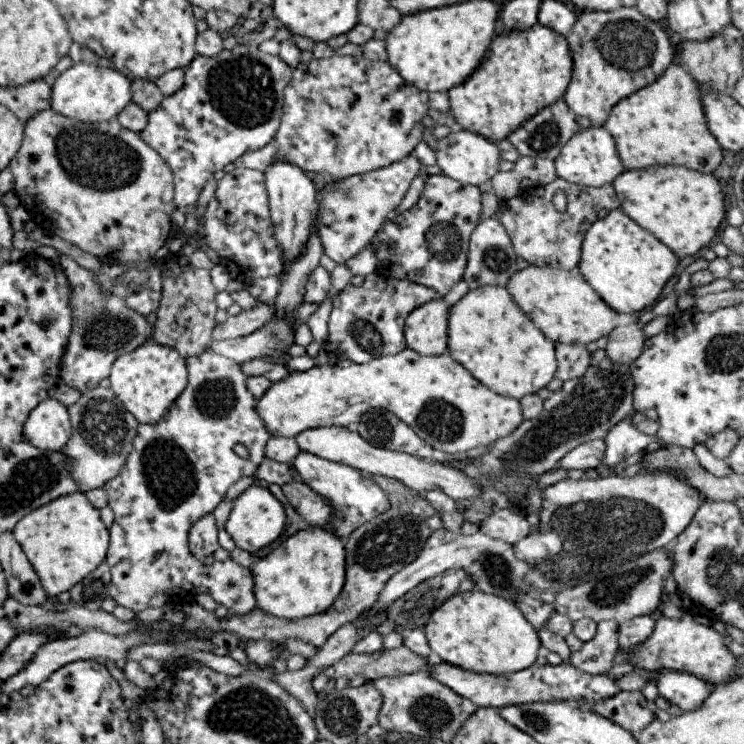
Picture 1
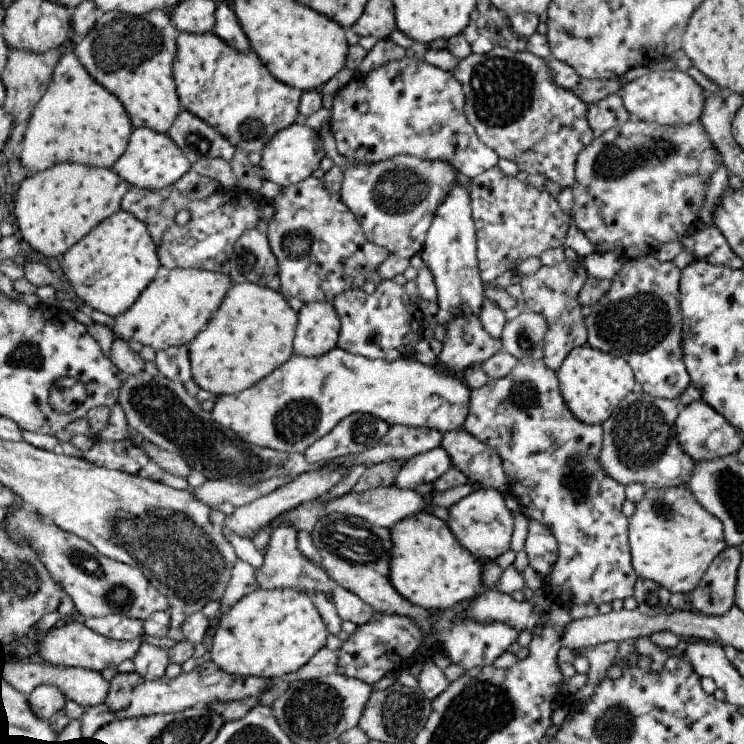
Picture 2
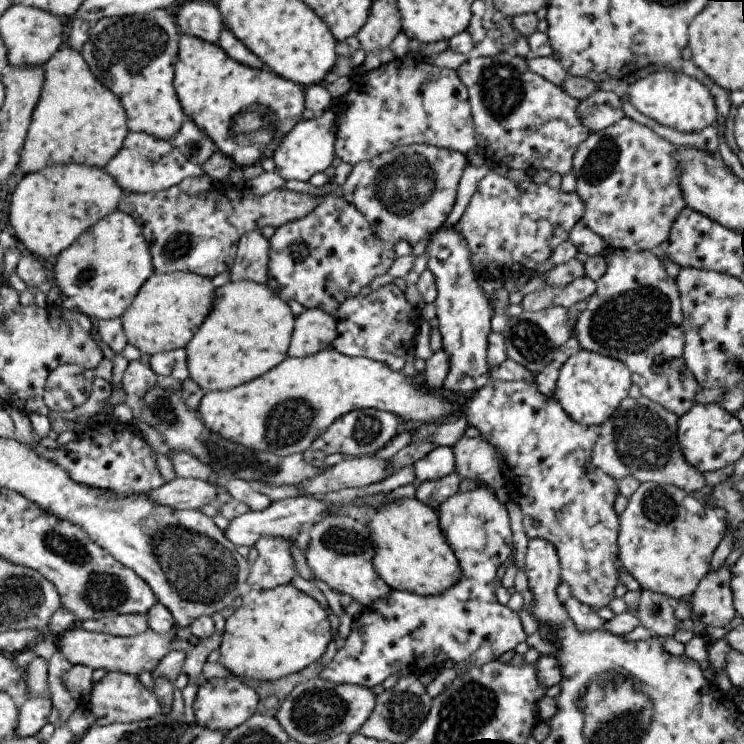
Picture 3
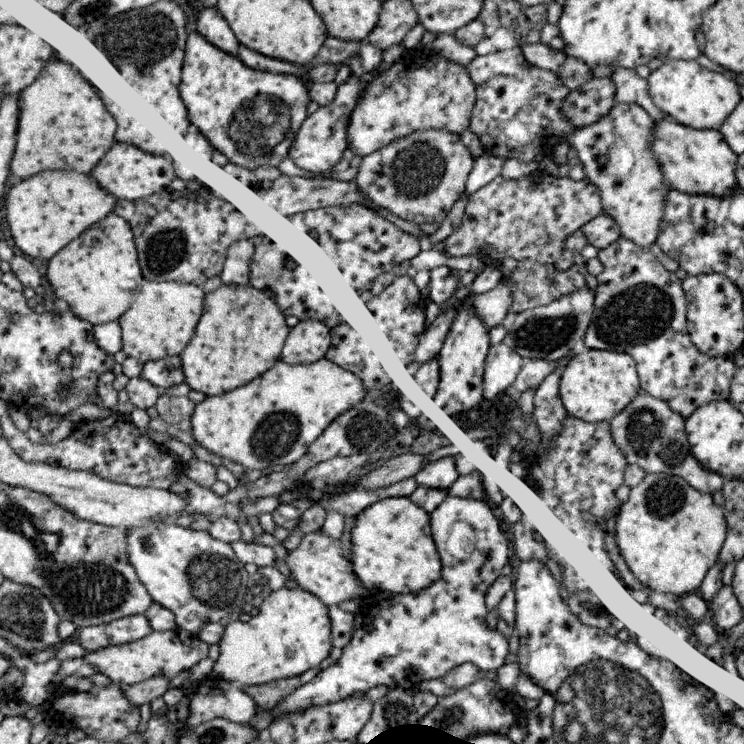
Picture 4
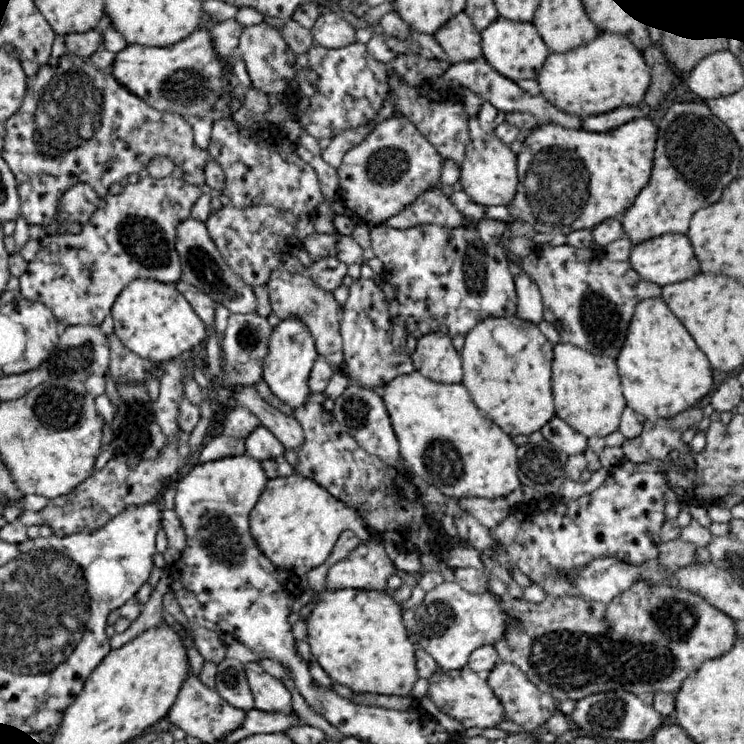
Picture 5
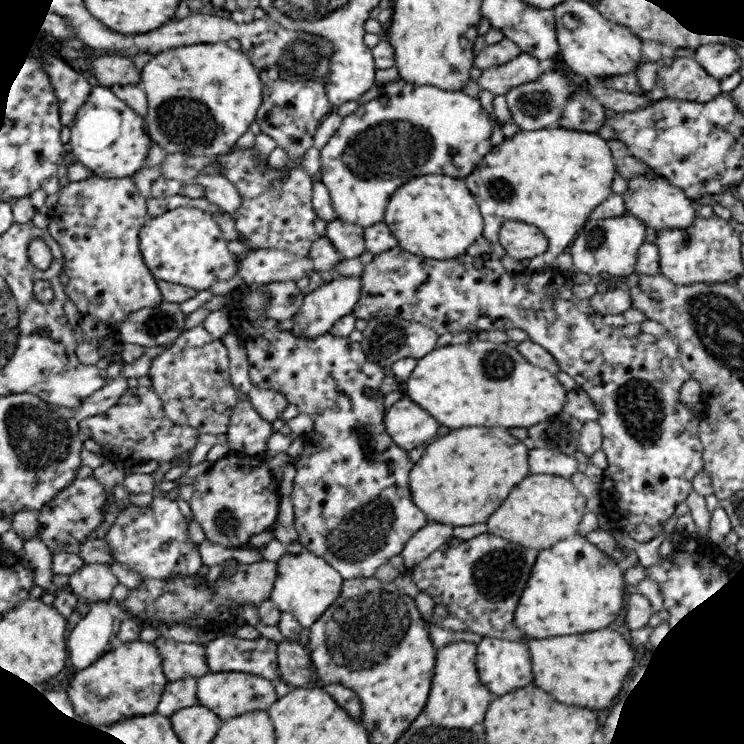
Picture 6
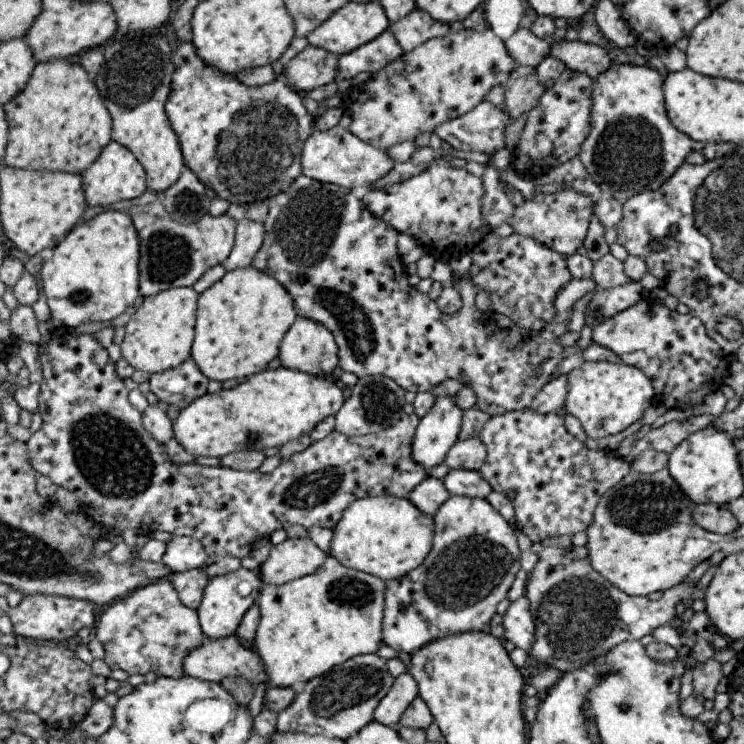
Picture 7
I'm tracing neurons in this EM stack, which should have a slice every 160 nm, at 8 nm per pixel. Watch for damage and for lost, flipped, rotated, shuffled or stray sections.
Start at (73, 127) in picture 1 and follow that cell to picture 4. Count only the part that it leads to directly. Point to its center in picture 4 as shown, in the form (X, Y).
(615, 154)

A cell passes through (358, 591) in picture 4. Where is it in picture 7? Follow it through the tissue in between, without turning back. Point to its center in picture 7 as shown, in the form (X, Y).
(293, 559)

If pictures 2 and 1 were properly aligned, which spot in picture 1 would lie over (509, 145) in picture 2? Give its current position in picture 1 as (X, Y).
(234, 145)

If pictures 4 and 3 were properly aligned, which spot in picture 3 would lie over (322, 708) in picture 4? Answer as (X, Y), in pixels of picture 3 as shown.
(328, 701)

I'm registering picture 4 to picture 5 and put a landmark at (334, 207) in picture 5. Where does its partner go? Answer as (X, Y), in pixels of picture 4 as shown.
(467, 222)

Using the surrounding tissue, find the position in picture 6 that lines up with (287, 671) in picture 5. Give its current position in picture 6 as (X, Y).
(531, 106)

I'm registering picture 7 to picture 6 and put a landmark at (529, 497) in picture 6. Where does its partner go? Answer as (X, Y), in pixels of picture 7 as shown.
(175, 334)

